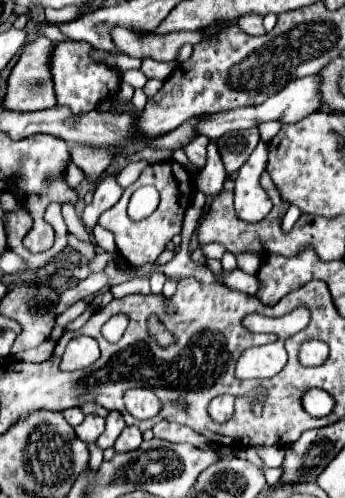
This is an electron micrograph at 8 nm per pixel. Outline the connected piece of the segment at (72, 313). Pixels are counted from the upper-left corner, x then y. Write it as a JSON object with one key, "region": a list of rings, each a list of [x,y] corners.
{"region":[[[78,300],[76,304],[72,304],[72,306],[56,320],[56,328],[54,328],[54,332],[52,332],[52,338],[58,338],[58,336],[62,334],[62,328],[64,328],[70,320],[78,318],[80,314],[84,314],[84,310],[88,308],[88,304],[90,304],[90,300]]]}

